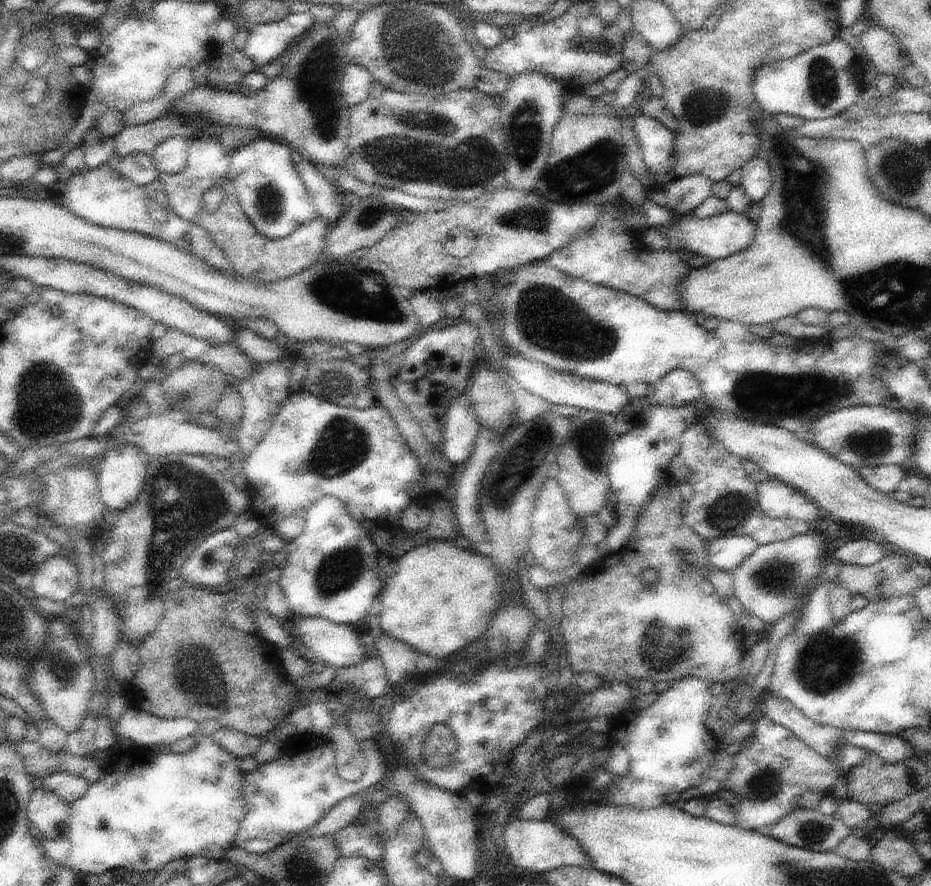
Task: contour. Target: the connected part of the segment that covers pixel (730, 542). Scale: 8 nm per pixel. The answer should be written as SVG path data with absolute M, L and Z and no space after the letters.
M730 535L716 538L708 546L710 562L718 571L725 570L734 573L738 566L750 558L758 550L758 542L747 535Z

